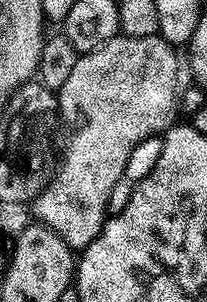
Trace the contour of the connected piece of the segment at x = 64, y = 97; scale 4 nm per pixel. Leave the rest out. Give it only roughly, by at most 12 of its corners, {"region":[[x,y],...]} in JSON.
{"region":[[120,34],[57,91],[75,127],[34,219],[73,250],[137,144],[176,123],[178,51]]}

